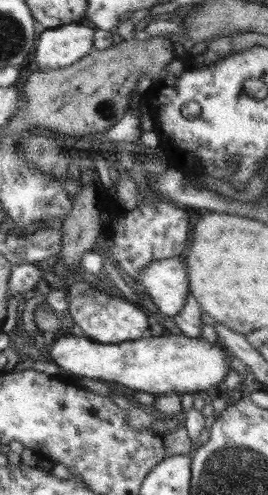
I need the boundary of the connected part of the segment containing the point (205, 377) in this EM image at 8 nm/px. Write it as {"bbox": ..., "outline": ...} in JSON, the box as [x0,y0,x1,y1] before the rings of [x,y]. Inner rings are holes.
{"bbox":[49,332,230,395],"outline":[[[166,332],[160,336],[150,333],[134,341],[102,343],[88,337],[77,337],[69,333],[60,333],[49,349],[51,360],[69,374],[79,377],[114,381],[134,390],[143,390],[153,395],[167,393],[205,392],[221,384],[230,362],[225,349],[216,343],[209,343],[203,337],[171,335]]]}

